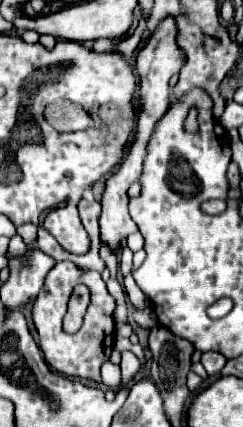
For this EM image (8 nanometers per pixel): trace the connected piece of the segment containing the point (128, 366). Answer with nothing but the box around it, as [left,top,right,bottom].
[121,352,139,388]

